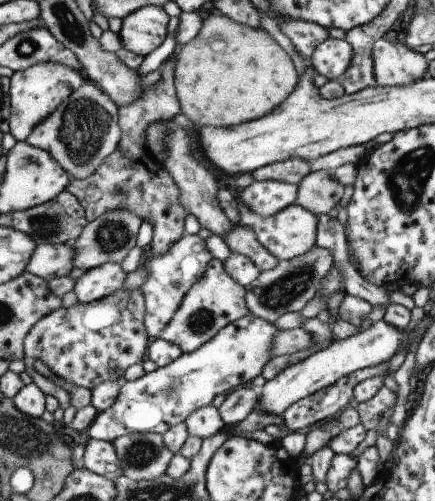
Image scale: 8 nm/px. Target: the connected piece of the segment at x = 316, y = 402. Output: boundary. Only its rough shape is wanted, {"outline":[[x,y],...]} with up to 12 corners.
{"outline":[[390,361],[339,378],[281,416],[285,432],[303,432],[339,417],[354,389],[385,376]]}

